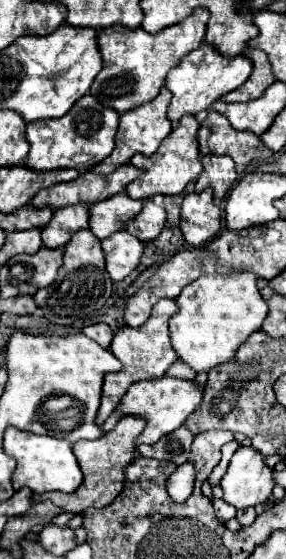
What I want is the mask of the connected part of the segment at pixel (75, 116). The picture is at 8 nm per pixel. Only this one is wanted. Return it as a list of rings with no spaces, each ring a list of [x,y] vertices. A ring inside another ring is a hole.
[[[85,95],[61,119],[27,123],[27,139],[31,143],[31,151],[25,159],[25,165],[35,171],[73,167],[85,173],[93,169],[93,165],[101,163],[105,157],[111,155],[115,147],[117,127],[119,127],[119,115],[115,113],[115,109],[107,109],[105,105],[99,105],[95,97]]]

